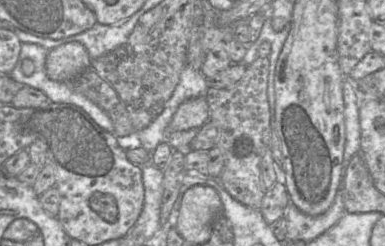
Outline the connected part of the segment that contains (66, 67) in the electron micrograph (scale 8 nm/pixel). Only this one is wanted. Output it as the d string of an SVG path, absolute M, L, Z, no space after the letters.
M69 42L51 49L46 58L47 76L54 81L69 81L91 65L91 58L80 42Z

